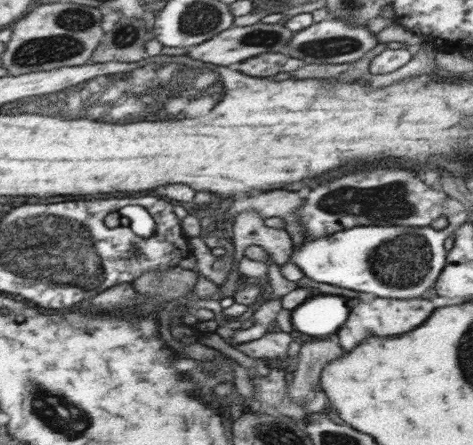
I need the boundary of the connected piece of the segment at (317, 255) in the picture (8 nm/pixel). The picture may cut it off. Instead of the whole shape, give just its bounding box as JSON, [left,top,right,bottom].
[290,226,454,300]

